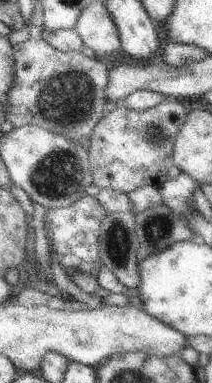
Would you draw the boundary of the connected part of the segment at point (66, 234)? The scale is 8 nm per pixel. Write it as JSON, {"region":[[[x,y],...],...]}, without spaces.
{"region":[[[88,194],[75,200],[68,207],[46,209],[45,230],[50,239],[50,261],[58,261],[64,271],[74,271],[74,273],[78,271],[78,273],[86,273],[86,275],[96,278],[98,271],[104,267],[104,263],[100,261],[100,255],[98,255],[98,231],[100,231],[100,223],[106,217],[106,213],[109,211],[98,203],[98,199],[94,195]]]}

